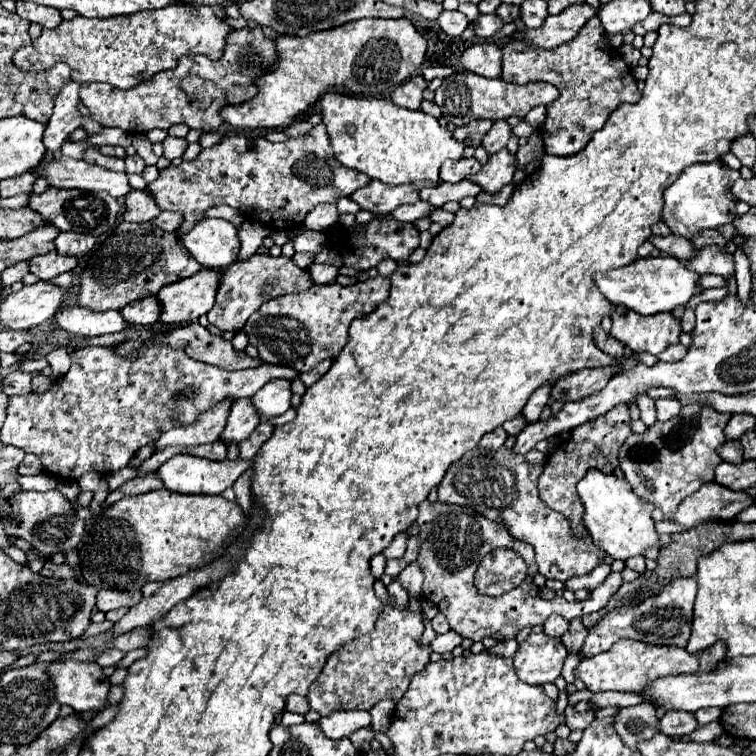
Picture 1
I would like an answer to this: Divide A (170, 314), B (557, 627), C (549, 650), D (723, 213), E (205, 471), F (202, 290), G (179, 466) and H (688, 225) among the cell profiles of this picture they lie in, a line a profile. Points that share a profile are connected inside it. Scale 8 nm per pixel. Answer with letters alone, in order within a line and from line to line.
A F
B
C
D H
E G

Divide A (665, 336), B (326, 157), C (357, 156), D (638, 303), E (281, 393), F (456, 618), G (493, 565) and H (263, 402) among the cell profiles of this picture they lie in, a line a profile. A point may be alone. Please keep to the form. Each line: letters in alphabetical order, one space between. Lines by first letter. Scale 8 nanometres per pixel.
A
B
C
D
E H
F
G

